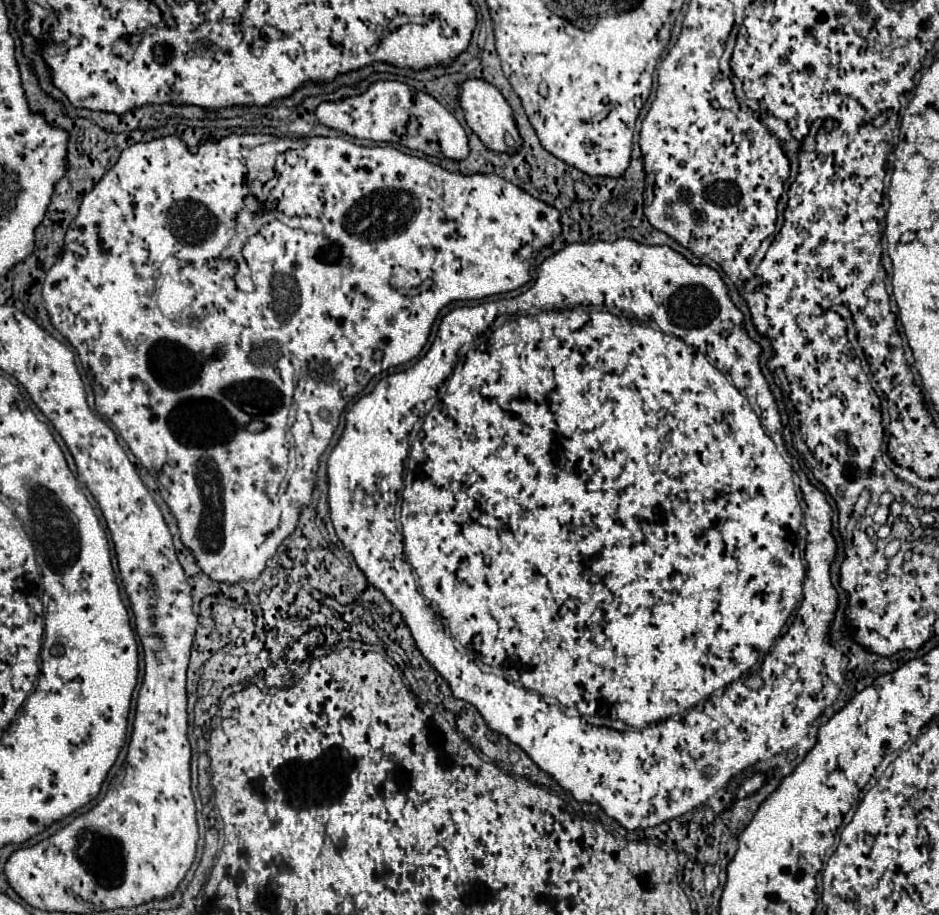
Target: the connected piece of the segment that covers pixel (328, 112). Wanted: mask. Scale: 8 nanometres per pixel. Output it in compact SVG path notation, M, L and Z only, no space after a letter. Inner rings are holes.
M377 81L363 95L343 99L339 103L321 103L315 115L323 125L339 129L357 139L369 139L377 143L397 141L413 151L421 151L437 159L463 161L469 157L469 141L461 123L427 93L417 93L417 99L413 99L411 89L399 81ZM411 121L419 123L415 133L409 131Z

